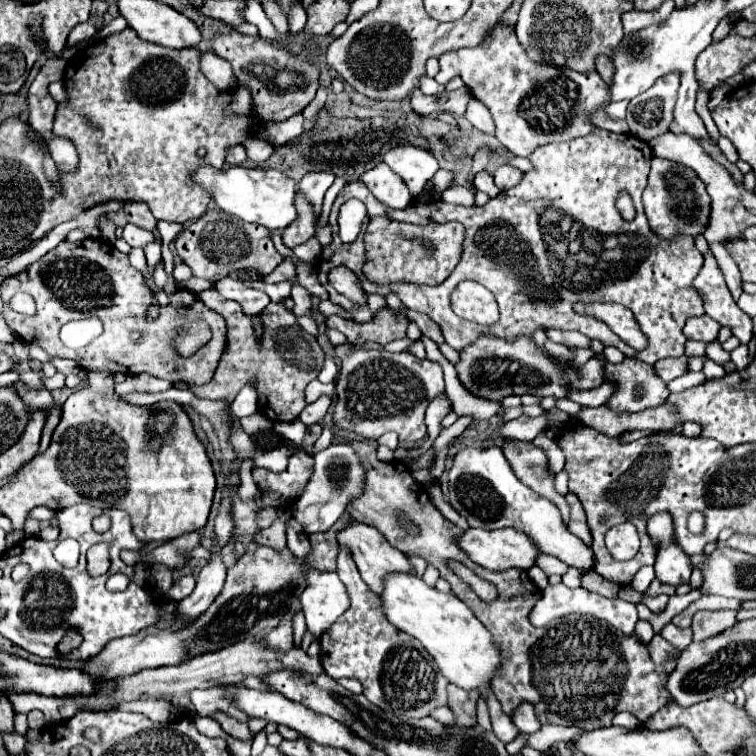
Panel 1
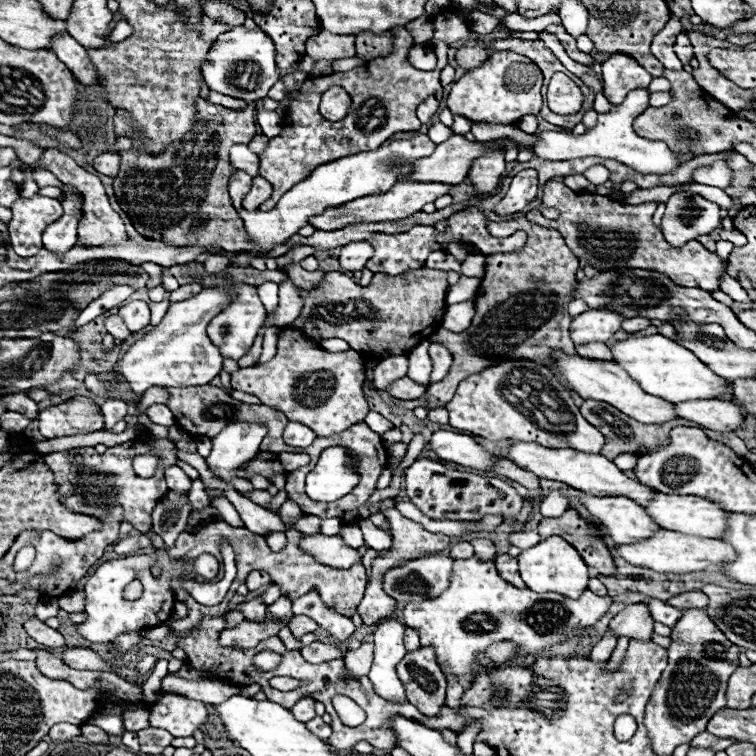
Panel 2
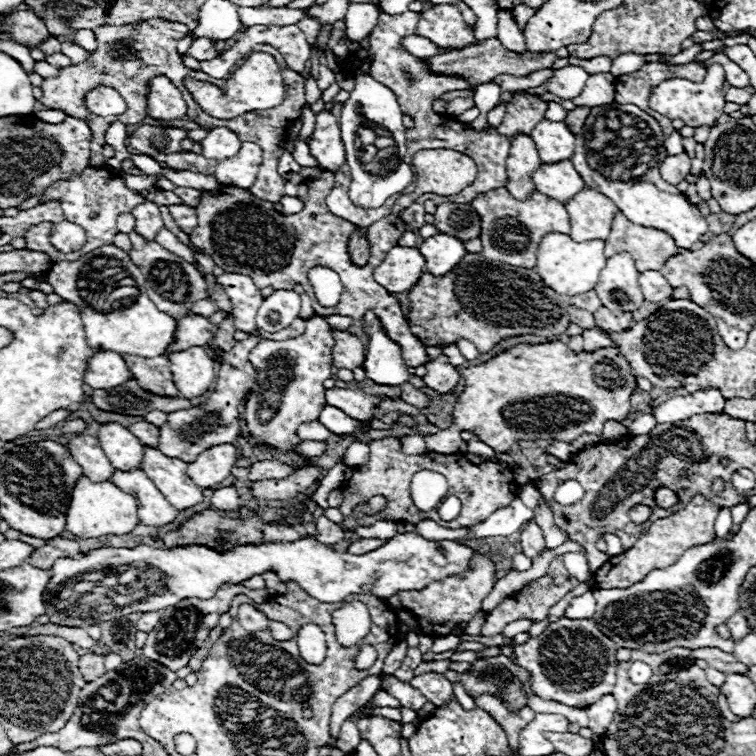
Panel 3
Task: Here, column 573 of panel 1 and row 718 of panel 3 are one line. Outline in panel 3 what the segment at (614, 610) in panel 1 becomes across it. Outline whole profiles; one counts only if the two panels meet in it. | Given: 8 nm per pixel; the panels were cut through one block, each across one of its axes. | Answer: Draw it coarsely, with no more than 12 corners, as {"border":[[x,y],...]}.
{"border":[[604,696],[588,706],[588,728],[600,736],[614,720],[616,700]]}

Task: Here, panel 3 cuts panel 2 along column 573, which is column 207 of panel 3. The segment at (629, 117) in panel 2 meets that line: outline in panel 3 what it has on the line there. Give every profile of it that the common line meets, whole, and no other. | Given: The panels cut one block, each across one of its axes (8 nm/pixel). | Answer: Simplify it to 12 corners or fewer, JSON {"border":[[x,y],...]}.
{"border":[[228,128],[210,130],[200,144],[202,156],[224,160],[240,150]]}

